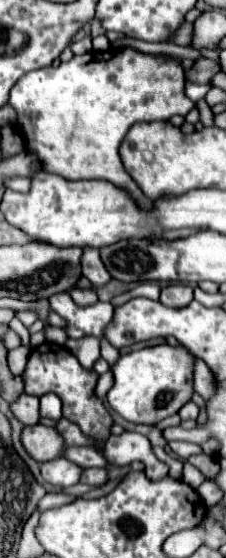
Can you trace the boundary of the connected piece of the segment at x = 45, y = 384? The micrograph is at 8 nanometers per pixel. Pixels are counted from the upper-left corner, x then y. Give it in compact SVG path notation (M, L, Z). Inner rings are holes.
M44 343L34 347L34 351L28 357L28 365L22 373L24 379L24 391L29 395L41 397L43 394L52 392L56 393L62 399L64 405L64 417L70 419L80 427L80 431L96 441L96 449L100 451L104 441L110 437L110 429L114 425L112 415L106 411L102 399L96 397L94 387L98 381L98 373L94 369L84 369L78 359L66 347L56 345L56 343Z

